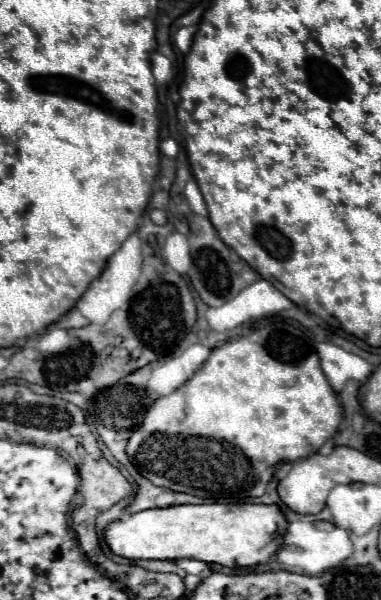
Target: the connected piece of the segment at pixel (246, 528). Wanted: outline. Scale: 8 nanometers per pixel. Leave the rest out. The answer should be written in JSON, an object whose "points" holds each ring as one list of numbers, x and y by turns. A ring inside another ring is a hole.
{"points":[[172,505,122,515,104,529,106,545,126,559,196,559,222,567,252,567,272,559,282,545,286,519,276,505]]}

